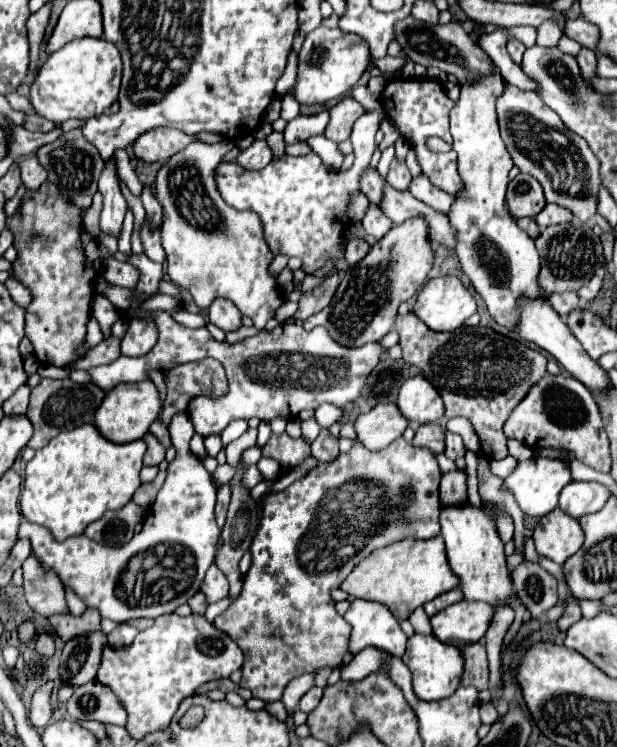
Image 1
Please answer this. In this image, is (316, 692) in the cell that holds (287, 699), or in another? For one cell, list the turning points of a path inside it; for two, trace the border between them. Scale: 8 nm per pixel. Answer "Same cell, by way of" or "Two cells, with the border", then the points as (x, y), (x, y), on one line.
Two cells, with the border (297, 709), (300, 699), (312, 687), (315, 686)

